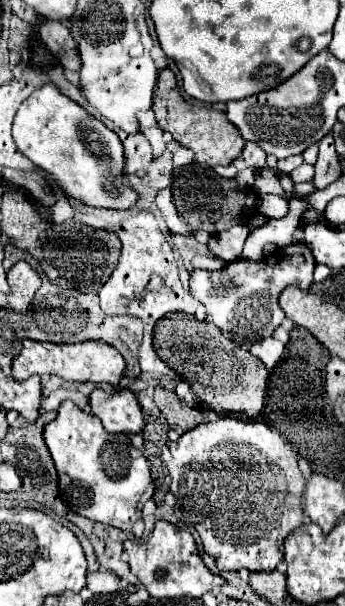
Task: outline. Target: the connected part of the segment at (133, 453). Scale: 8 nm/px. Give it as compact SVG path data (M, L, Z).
M69 400L61 404L57 418L45 426L43 436L59 472L65 504L95 522L141 536L141 508L153 496L155 484L147 458L131 444L129 436L109 434L97 416L83 412Z

